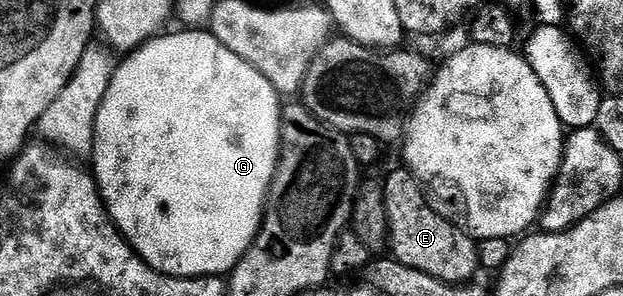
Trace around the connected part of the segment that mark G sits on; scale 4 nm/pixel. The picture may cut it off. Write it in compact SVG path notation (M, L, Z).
M180 29L177 35L172 33L158 34L155 38L144 42L127 56L124 64L117 66L112 73L112 80L106 89L106 97L100 102L96 114L96 137L90 152L91 170L100 195L104 198L104 206L108 208L108 216L128 240L132 250L140 258L145 259L156 271L164 275L177 275L187 279L197 279L199 275L223 276L231 272L236 263L244 255L244 243L251 246L257 235L252 227L259 230L261 225L256 221L256 215L264 218L266 205L260 202L260 195L268 199L268 190L264 183L271 186L276 168L272 165L272 155L280 155L281 144L276 141L276 108L282 105L281 96L275 85L259 72L254 65L232 53L204 29Z

